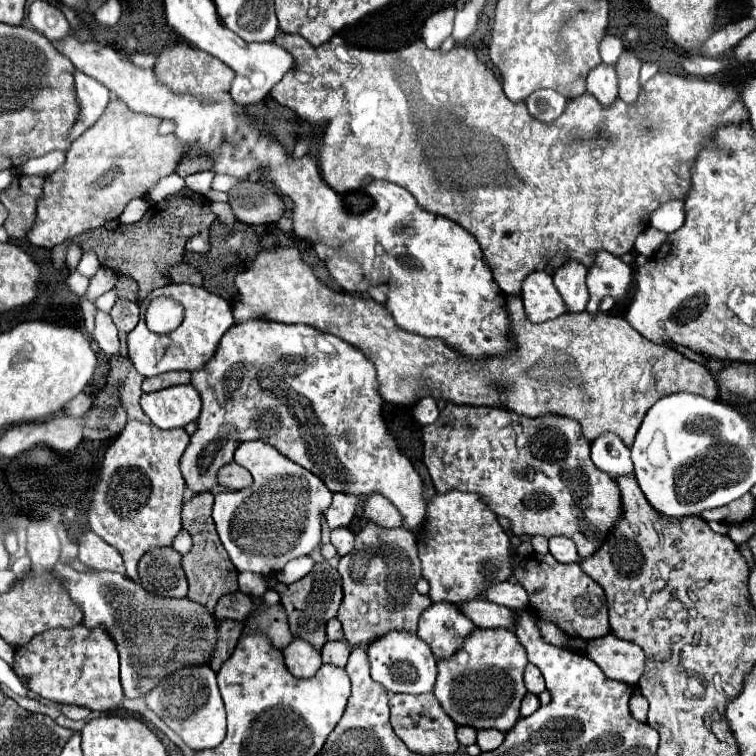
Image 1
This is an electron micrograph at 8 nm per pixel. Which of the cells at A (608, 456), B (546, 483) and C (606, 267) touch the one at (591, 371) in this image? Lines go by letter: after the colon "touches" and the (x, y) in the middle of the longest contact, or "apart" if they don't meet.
A: touches (614, 434)
B: touches (523, 414)
C: touches (592, 313)

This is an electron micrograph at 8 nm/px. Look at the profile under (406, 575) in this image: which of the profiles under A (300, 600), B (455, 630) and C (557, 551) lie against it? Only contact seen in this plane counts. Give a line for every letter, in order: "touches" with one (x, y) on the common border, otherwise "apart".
A: touches (342, 591)
B: touches (420, 616)
C: apart

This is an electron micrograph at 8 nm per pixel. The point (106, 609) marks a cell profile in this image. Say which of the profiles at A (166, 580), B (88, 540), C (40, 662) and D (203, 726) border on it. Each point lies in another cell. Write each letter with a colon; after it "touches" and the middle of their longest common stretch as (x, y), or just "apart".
A: touches (157, 594)
B: touches (113, 571)
C: touches (107, 631)
D: touches (174, 671)

